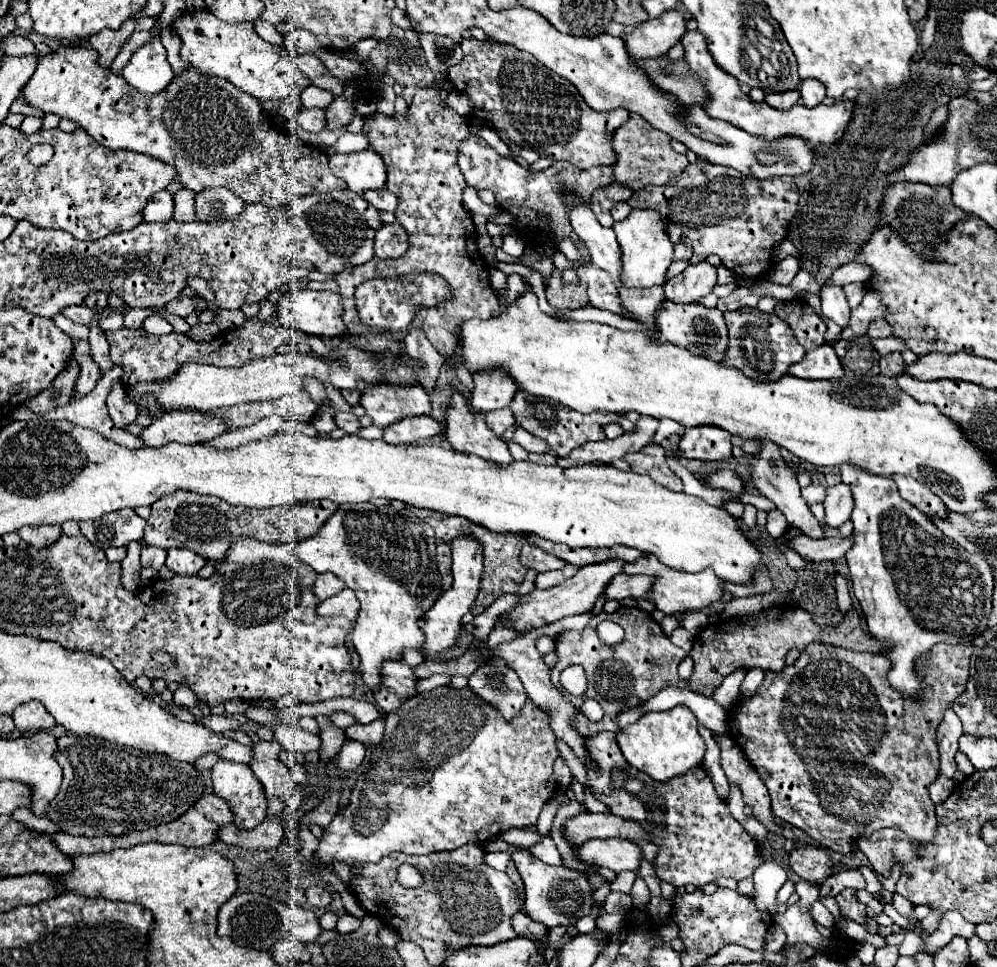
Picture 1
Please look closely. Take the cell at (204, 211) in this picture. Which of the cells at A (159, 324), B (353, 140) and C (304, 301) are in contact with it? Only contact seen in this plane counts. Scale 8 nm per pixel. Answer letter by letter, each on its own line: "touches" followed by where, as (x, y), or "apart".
A: apart
B: apart
C: apart

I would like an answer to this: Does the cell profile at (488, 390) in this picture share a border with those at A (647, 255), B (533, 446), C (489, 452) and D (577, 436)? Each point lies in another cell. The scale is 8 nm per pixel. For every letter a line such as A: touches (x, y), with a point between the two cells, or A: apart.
A: apart
B: apart
C: touches (473, 406)
D: touches (513, 397)

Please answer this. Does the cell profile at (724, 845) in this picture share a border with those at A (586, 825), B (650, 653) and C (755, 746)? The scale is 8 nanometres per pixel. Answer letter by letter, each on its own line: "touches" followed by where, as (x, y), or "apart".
A: touches (635, 822)
B: touches (601, 731)
C: apart

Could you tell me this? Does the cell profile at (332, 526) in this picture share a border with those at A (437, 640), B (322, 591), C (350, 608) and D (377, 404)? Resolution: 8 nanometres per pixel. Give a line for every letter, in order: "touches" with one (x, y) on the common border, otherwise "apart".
A: touches (420, 616)
B: touches (335, 576)
C: touches (357, 600)
D: apart

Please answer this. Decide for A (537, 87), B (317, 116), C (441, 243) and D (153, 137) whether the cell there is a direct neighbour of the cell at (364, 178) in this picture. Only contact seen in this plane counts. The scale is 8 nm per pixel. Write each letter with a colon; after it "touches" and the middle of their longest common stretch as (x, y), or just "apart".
A: apart
B: apart
C: touches (382, 161)
D: touches (335, 174)

